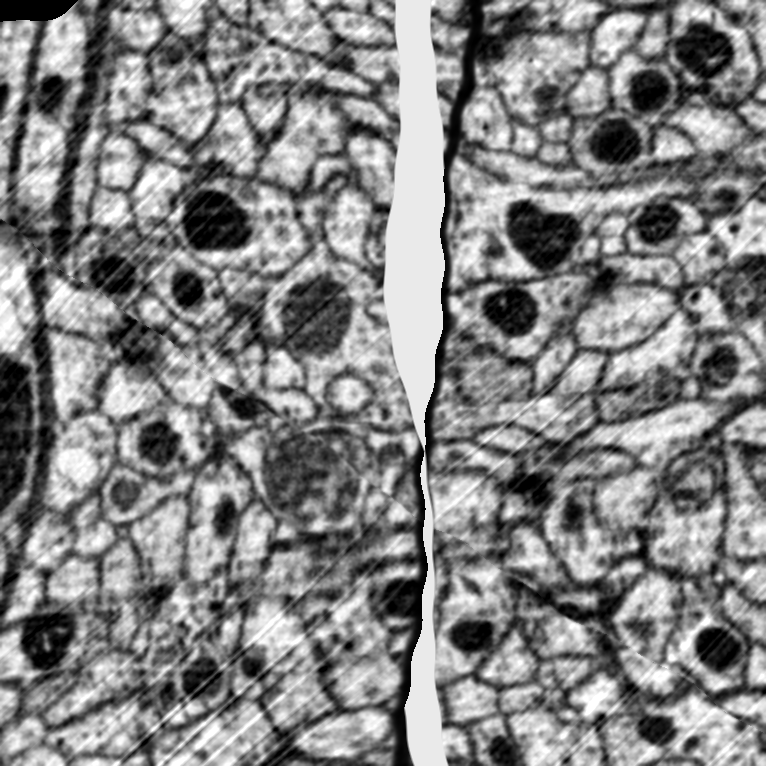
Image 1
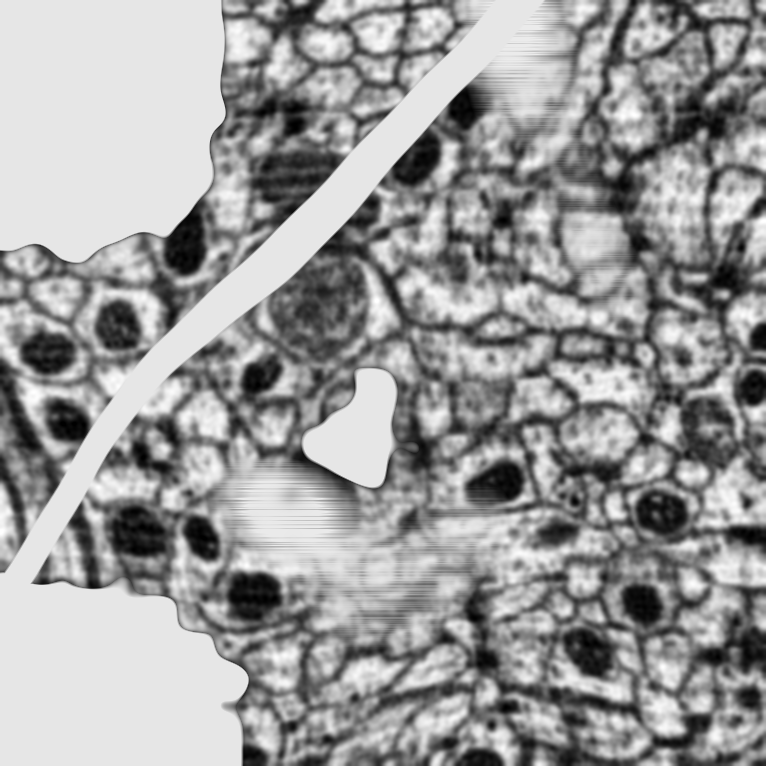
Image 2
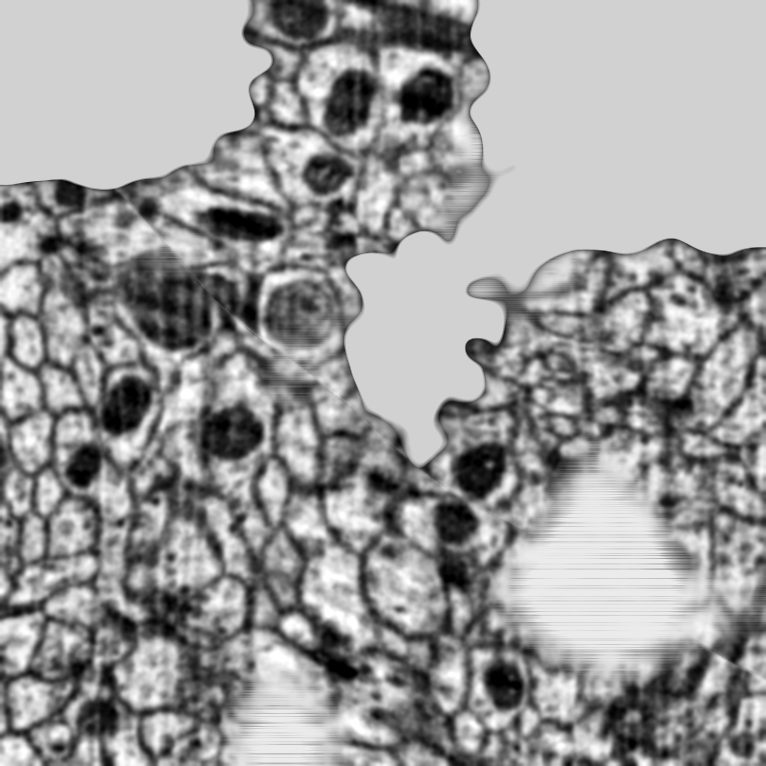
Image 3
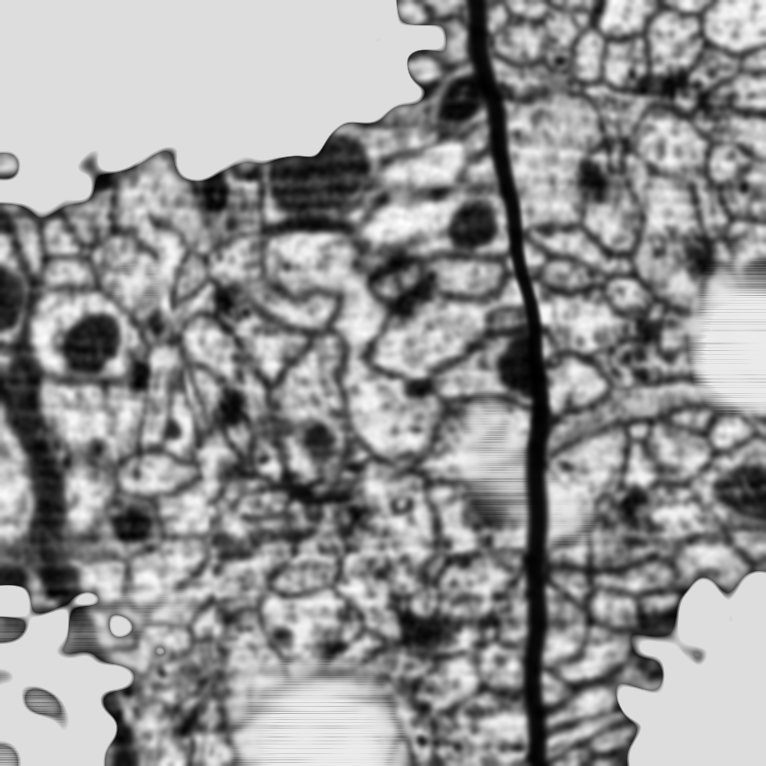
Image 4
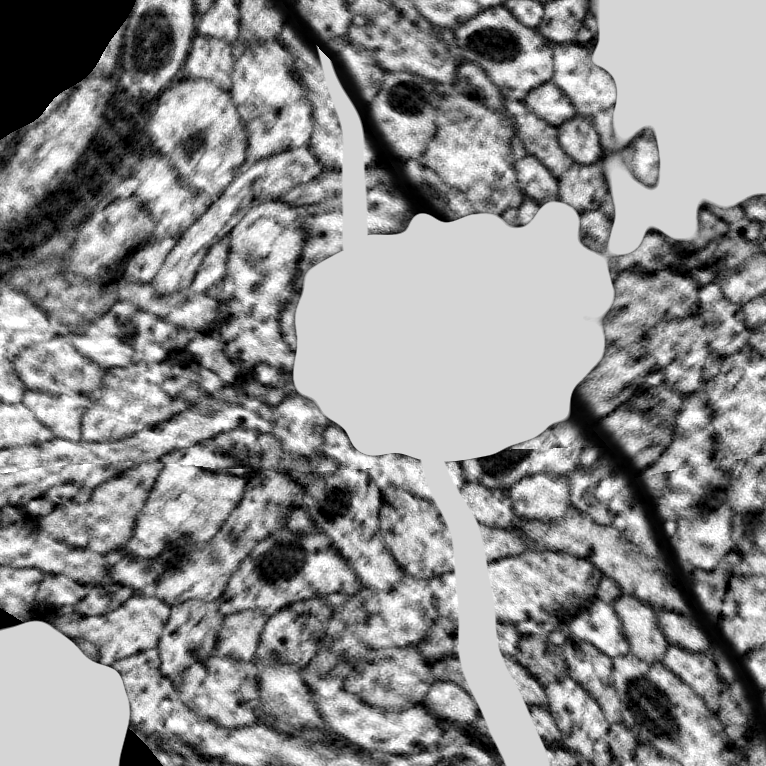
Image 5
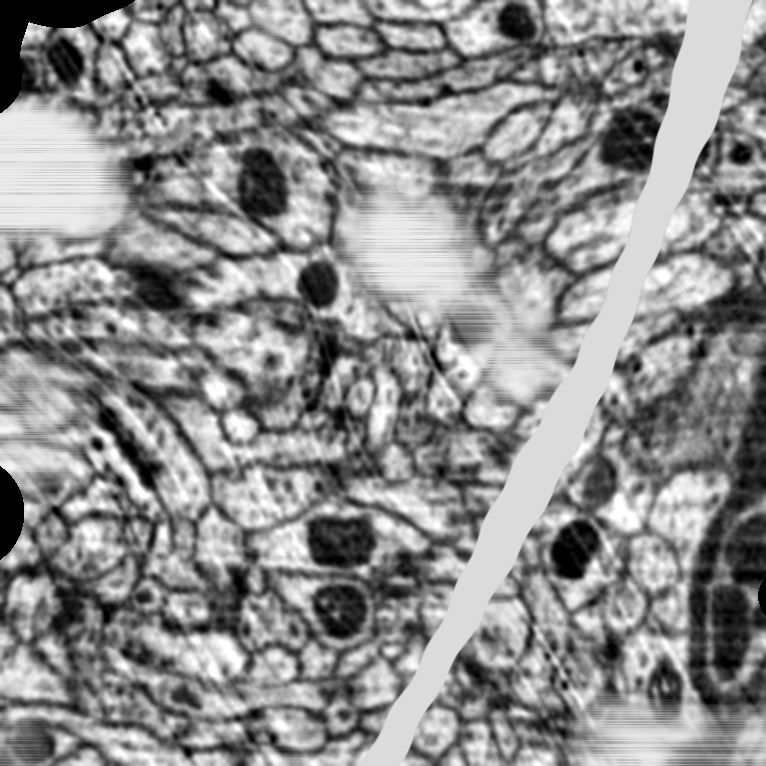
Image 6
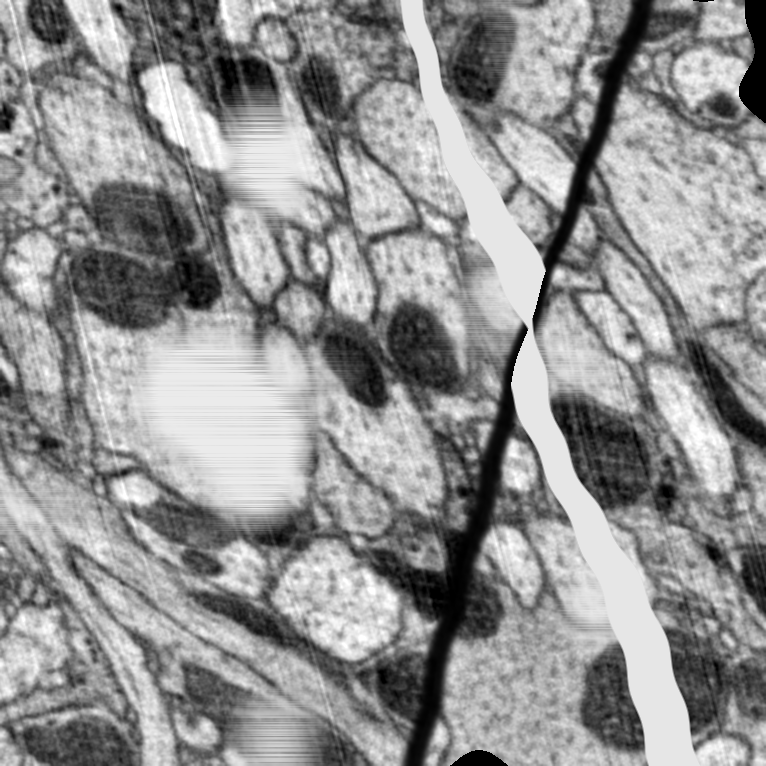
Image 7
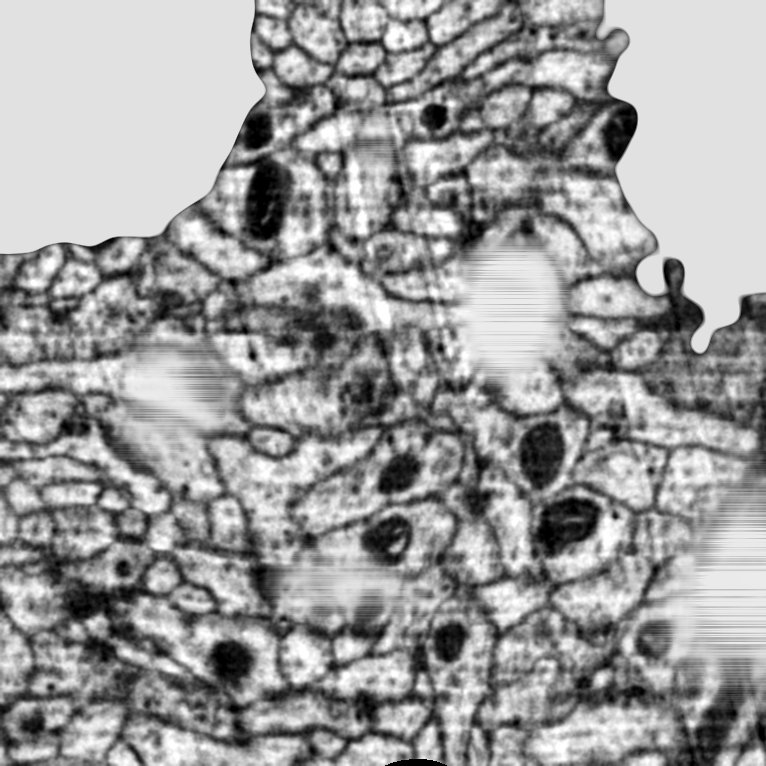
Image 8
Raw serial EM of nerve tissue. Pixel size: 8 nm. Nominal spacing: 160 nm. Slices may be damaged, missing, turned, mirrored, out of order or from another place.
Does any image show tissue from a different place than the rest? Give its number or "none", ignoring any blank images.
7

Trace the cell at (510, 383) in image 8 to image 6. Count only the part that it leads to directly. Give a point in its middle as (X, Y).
(481, 411)

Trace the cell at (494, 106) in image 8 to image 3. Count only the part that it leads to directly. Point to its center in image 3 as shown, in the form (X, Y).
(115, 232)

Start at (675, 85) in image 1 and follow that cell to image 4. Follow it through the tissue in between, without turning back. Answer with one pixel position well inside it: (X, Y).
(621, 611)

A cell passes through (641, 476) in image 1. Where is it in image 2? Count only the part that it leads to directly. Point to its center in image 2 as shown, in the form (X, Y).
(592, 236)

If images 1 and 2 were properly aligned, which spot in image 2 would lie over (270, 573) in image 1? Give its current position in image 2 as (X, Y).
(246, 196)

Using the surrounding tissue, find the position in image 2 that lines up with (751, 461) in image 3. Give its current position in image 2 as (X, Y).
(495, 701)

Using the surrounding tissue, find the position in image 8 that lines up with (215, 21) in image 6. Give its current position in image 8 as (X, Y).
(258, 46)

